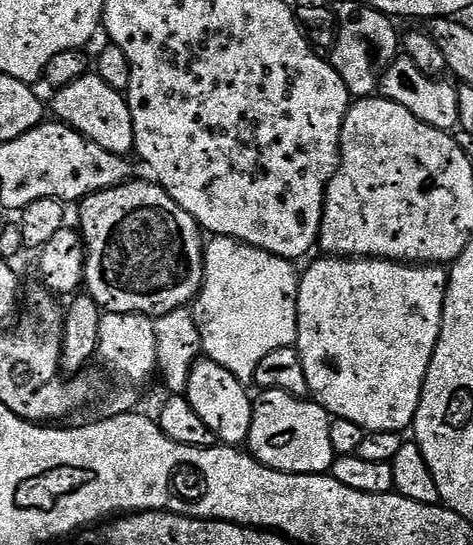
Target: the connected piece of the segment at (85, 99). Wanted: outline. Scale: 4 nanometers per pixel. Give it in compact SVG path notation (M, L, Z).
M86 72L79 80L60 87L51 102L51 114L58 122L68 123L87 140L112 154L128 155L133 150L133 125L126 95L105 84L96 72Z

